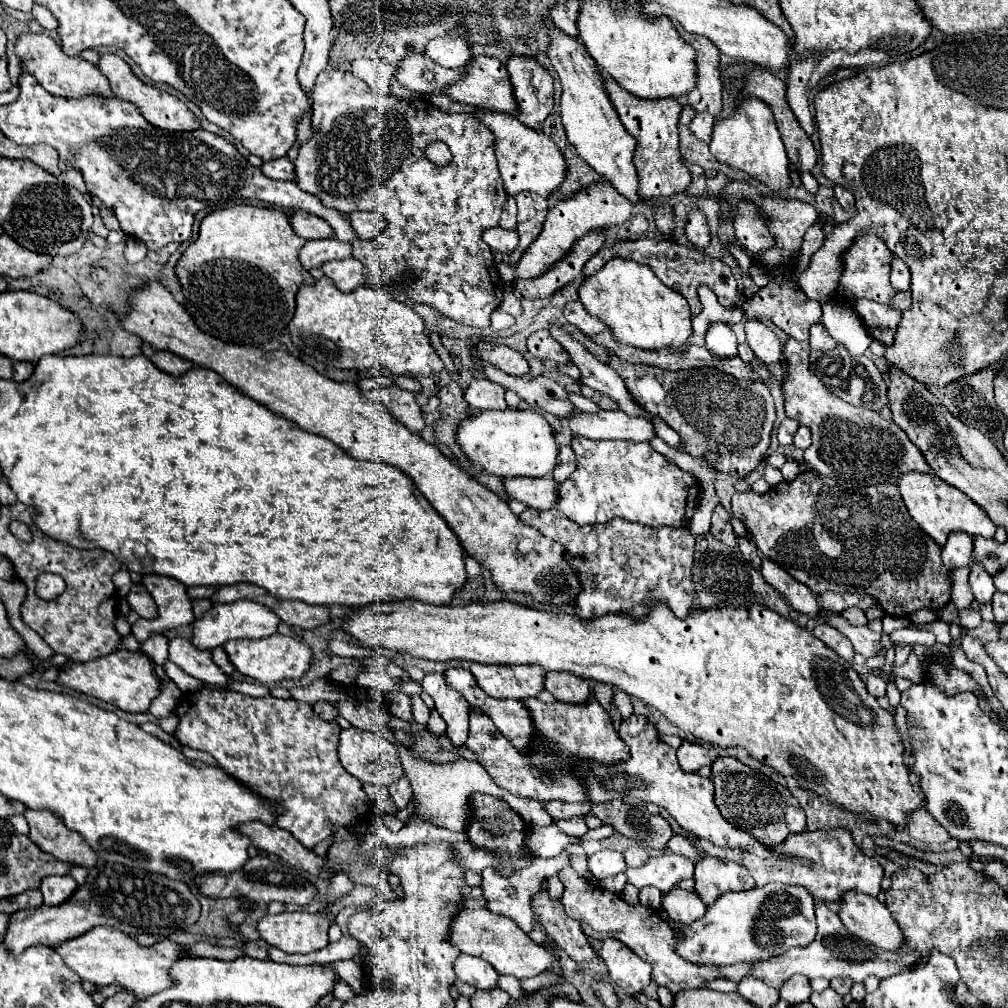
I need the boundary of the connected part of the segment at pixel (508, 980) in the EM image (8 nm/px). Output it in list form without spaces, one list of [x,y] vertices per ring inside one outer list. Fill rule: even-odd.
[[[500,975],[498,987],[500,987],[502,991],[506,991],[514,1001],[522,1001],[524,997],[530,997],[530,995],[536,993],[536,991],[526,991],[526,989],[522,989],[520,981],[518,981],[516,977],[512,977],[512,975]]]

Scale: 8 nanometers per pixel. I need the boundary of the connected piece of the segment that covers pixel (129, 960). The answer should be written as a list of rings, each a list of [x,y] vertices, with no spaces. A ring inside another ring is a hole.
[[[96,927],[80,937],[56,945],[56,953],[62,957],[68,969],[80,975],[80,979],[100,987],[118,983],[128,991],[134,991],[136,1001],[142,1001],[144,997],[150,997],[152,993],[158,993],[168,985],[172,985],[168,977],[168,969],[180,959],[182,947],[168,939],[158,941],[150,947],[142,947],[132,937],[120,933],[114,927]]]

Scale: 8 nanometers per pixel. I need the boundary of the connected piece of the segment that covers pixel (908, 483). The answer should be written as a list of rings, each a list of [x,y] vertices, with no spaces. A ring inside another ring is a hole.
[[[906,473],[900,477],[898,489],[902,493],[902,499],[904,499],[912,519],[938,545],[944,545],[948,533],[952,533],[952,531],[964,531],[972,537],[982,535],[988,539],[992,539],[996,533],[996,525],[990,521],[988,515],[984,515],[984,509],[980,509],[970,497],[966,497],[962,491],[956,491],[952,485],[944,483],[934,473]]]

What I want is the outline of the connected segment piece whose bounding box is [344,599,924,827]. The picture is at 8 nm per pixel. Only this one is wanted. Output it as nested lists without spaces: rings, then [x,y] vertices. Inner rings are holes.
[[[652,599],[648,607],[648,615],[642,619],[628,617],[626,613],[578,619],[512,601],[462,607],[400,601],[356,609],[354,615],[346,617],[344,631],[362,645],[406,651],[432,661],[458,659],[484,665],[538,665],[544,671],[568,671],[638,697],[642,703],[658,709],[680,731],[708,745],[720,749],[744,747],[754,759],[786,777],[798,779],[800,787],[840,803],[852,813],[884,817],[900,827],[910,811],[922,807],[920,791],[914,791],[914,785],[908,781],[910,771],[902,761],[904,747],[894,729],[892,713],[870,697],[852,663],[840,659],[838,653],[804,627],[764,605],[692,609],[686,619],[678,619],[664,601]]]

